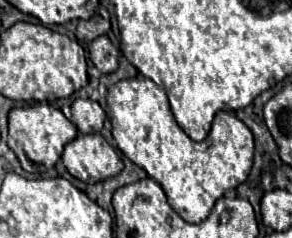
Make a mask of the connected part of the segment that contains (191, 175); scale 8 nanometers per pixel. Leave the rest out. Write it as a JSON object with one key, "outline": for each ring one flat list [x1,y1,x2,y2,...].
{"outline":[[145,76,113,84,108,89,107,106,116,147,161,184,171,208,185,222,203,222,215,202,249,176,253,166,253,134,233,112,217,112,209,136,201,142,191,142,177,126,165,90]]}

